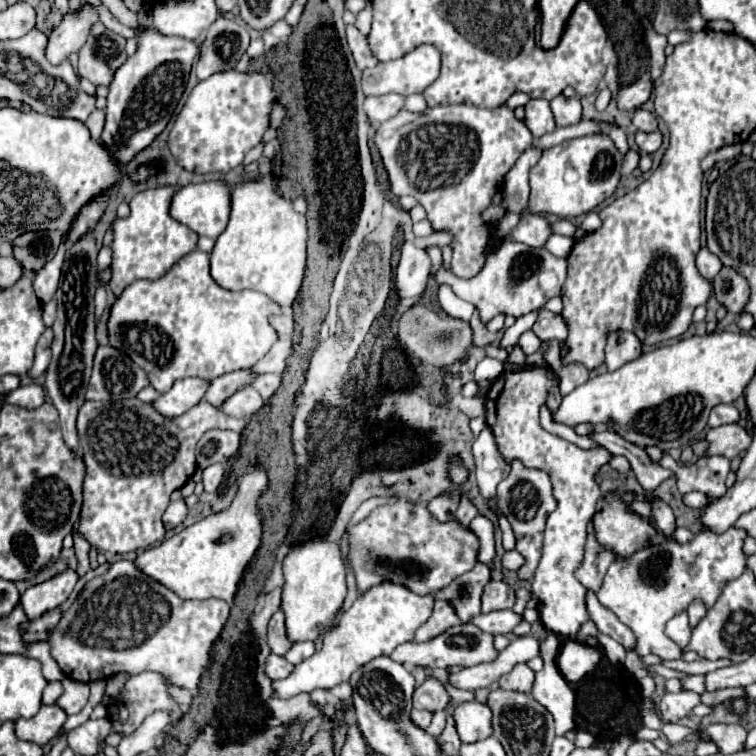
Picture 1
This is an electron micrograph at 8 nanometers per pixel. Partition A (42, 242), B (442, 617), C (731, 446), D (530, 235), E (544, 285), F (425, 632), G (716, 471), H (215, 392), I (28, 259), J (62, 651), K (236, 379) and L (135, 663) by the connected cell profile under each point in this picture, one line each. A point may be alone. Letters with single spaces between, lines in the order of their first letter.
A I
B F
C
D
E
G
H K
J L

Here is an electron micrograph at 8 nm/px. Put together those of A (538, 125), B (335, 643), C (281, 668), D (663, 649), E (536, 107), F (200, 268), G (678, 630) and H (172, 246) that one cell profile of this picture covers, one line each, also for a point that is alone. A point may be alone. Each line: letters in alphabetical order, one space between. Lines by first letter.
A E
B
C
D
F
G
H

